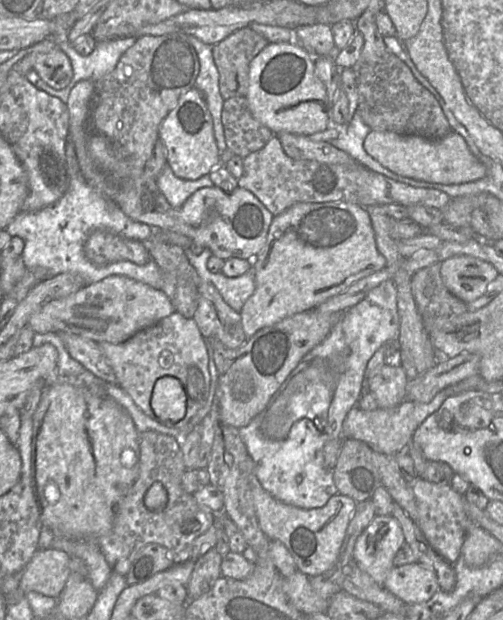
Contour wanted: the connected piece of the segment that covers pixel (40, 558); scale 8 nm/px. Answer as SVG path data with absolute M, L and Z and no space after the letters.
M38 549L22 571L20 589L26 594L36 592L44 596L58 598L71 574L71 558L59 549Z

